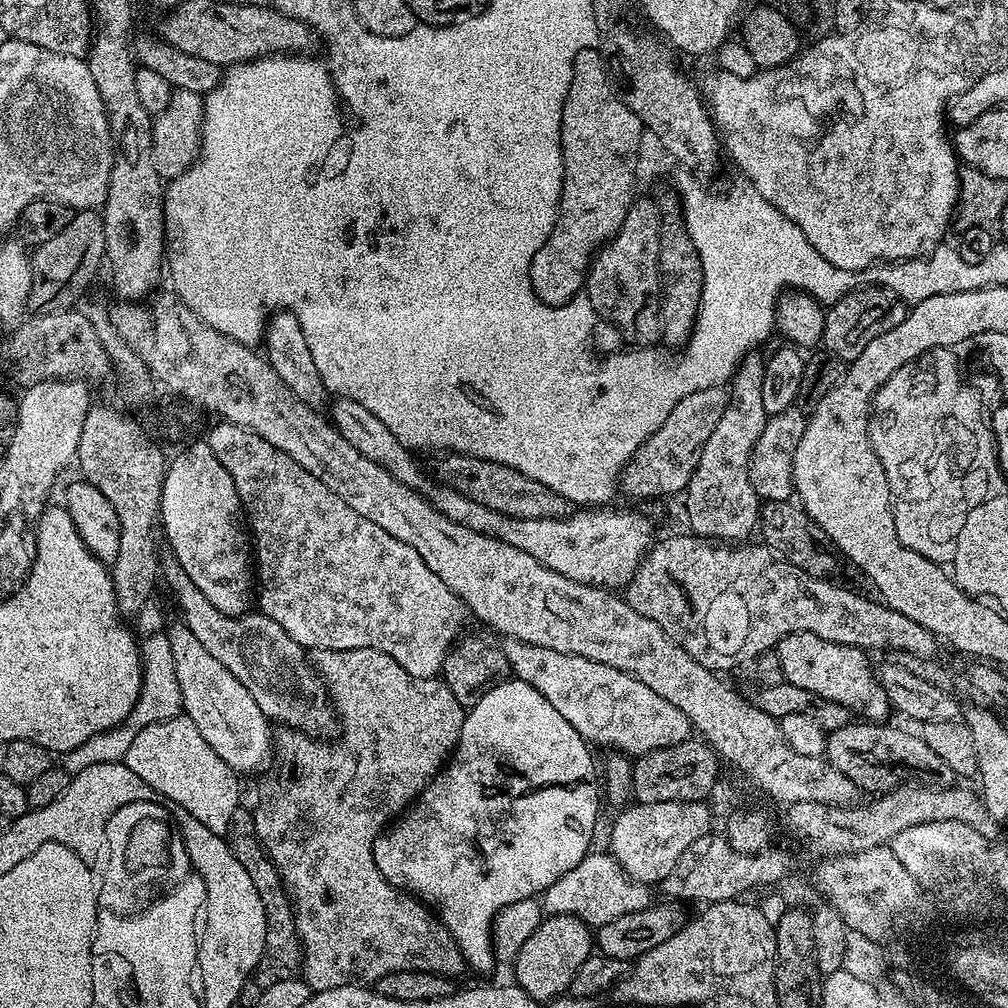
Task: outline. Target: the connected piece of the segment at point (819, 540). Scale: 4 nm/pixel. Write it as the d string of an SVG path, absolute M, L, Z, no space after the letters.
M766 500L760 505L758 536L787 564L801 568L806 574L821 578L831 577L836 568L837 553L832 539L808 516L799 503L792 500Z

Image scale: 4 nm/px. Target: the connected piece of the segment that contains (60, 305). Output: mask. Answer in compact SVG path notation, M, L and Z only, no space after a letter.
M80 210L50 242L39 245L31 253L32 289L28 295L28 308L33 313L66 312L92 284L92 279L105 267L106 230L104 218L96 210Z

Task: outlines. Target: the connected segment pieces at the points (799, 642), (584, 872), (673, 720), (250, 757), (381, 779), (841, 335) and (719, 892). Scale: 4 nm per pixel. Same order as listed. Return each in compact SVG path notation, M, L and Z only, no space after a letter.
M795 632L782 637L774 651L782 664L782 674L787 683L802 686L802 690L810 690L810 694L846 706L849 713L861 721L887 721L890 713L888 695L877 673L868 669L869 653L865 649L826 642L826 638L818 638L818 634Z
M589 851L574 870L562 874L558 882L544 889L542 907L548 916L576 916L593 929L598 929L606 922L614 922L614 918L622 918L622 914L634 914L652 907L653 889L631 880L611 854L604 853L603 856L596 851Z
M505 639L502 647L512 664L515 679L534 686L591 745L639 758L654 750L678 745L691 735L689 720L676 706L624 671L521 640Z
M176 622L167 629L173 651L174 668L182 692L183 713L188 716L210 748L238 774L262 767L270 756L271 723L262 714L242 682L210 654L202 642L183 623Z
M317 648L311 653L310 663L323 680L324 687L328 690L328 698L332 701L333 708L336 709L340 741L337 744L328 744L332 742L321 742L316 738L301 739L304 741L301 742L300 753L296 756L296 773L293 774L292 781L285 786L284 792L276 792L273 796L262 797L260 809L257 807L254 812L258 821L256 832L260 835L268 855L285 872L290 890L294 894L294 900L298 904L298 926L300 926L302 936L308 946L308 976L305 981L312 991L321 992L353 982L375 982L386 974L398 970L418 970L419 972L433 972L439 976L459 978L463 972L466 972L466 965L464 955L460 953L460 947L454 942L453 936L440 923L436 913L428 905L421 903L415 896L396 889L389 880L382 878L382 874L374 862L372 843L376 841L376 837L381 832L385 831L389 821L399 817L415 801L416 797L423 792L424 787L432 781L432 777L444 767L446 761L456 751L456 743L464 725L466 710L458 702L458 698L454 698L454 694L450 694L443 679L412 676L406 670L402 670L402 666L398 666L398 662L394 662L394 658L390 658L390 654L382 654L382 650L355 648L354 650L335 652L334 650Z
M864 286L859 290L847 292L838 303L831 305L825 311L823 351L845 362L858 358L866 350L866 346L877 343L881 336L887 336L890 330L898 326L906 315L906 305L895 294L877 290L872 286Z
M709 834L698 838L698 842L690 845L690 850L686 850L686 854L678 858L674 870L666 874L666 878L660 881L658 888L668 895L665 897L675 898L680 902L697 900L700 906L707 906L716 904L719 900L735 900L743 897L743 892L748 892L759 884L776 886L789 872L788 856L780 848L769 846L751 856L734 850L734 846L730 846L730 842L723 835Z

